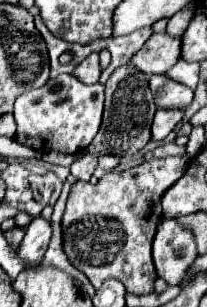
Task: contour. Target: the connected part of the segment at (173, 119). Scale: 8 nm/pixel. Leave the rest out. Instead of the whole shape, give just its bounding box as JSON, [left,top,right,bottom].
[152,110,184,140]

